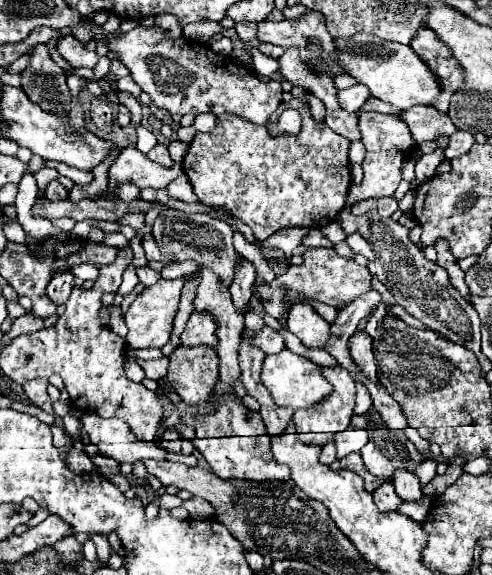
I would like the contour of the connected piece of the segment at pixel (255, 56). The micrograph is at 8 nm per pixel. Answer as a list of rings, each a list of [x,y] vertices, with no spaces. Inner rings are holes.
[[[240,40],[240,42],[242,42],[244,48],[250,52],[252,60],[254,60],[254,70],[256,70],[256,74],[260,74],[260,76],[274,76],[274,74],[278,72],[278,60],[272,60],[272,58],[268,58],[268,56],[262,56],[262,52],[260,52],[258,48],[254,48],[250,42],[244,42],[244,40]]]

